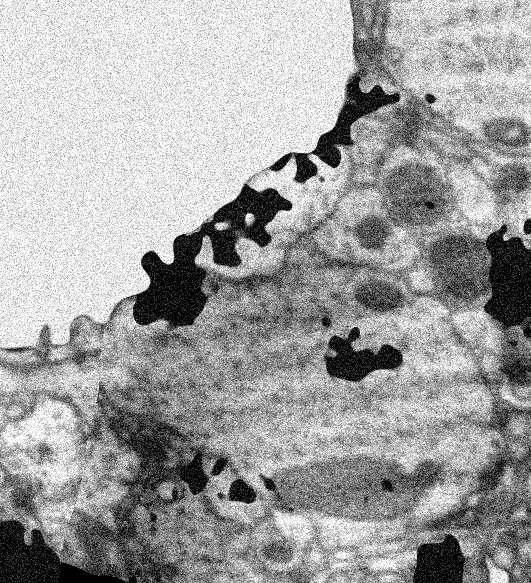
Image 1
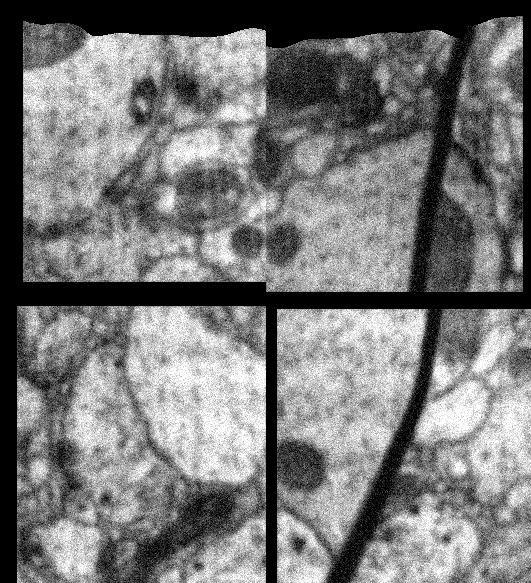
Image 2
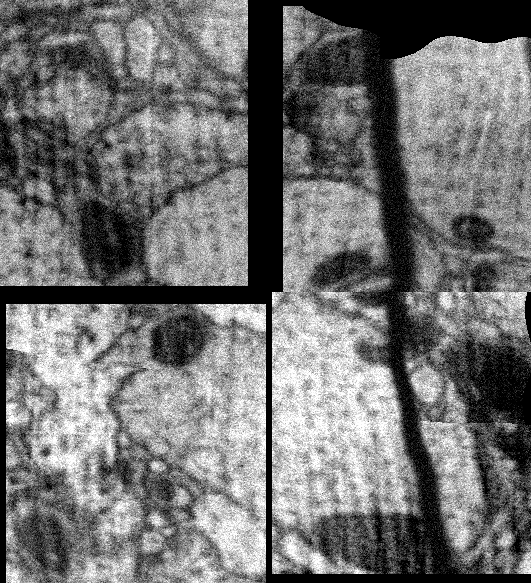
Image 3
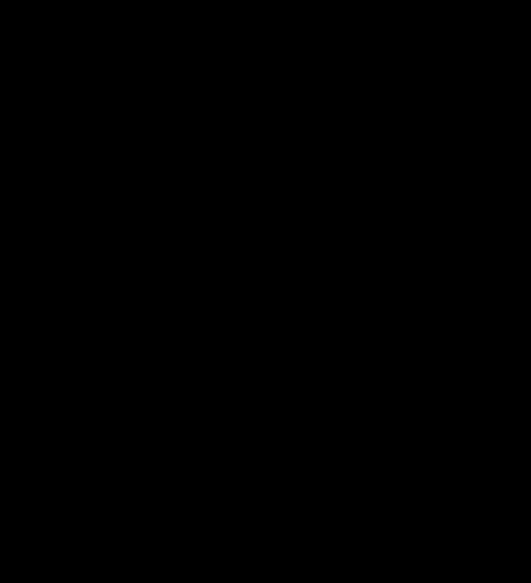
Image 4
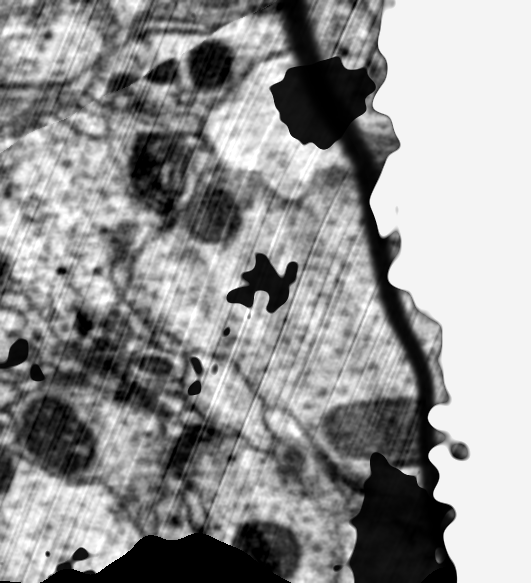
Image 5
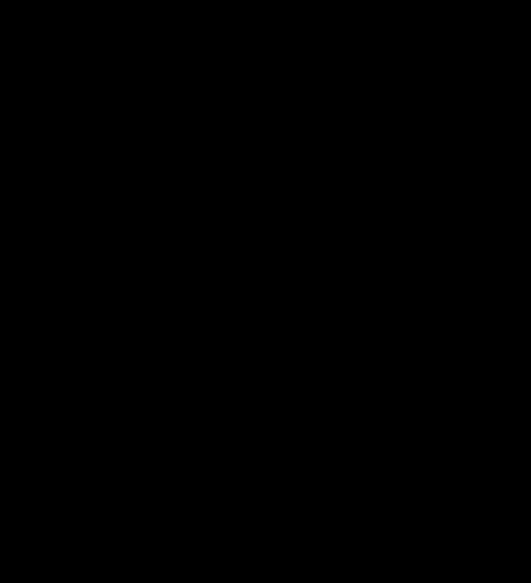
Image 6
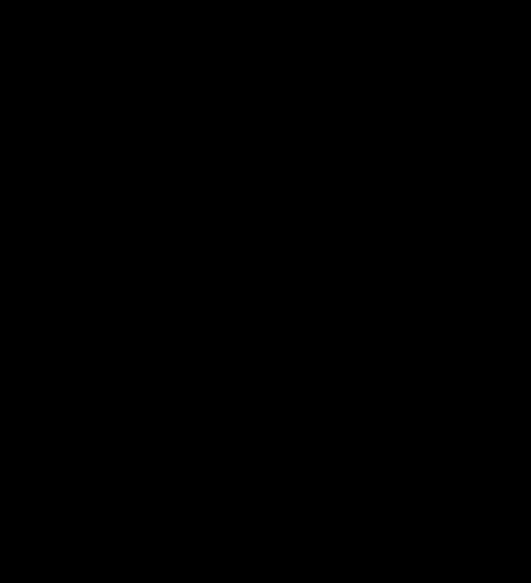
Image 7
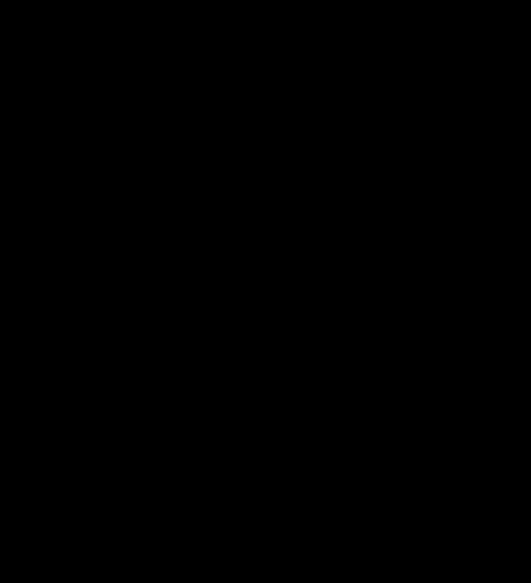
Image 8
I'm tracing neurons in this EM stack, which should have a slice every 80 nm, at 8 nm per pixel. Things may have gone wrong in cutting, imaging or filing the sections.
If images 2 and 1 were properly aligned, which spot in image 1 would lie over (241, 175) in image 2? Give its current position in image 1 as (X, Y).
(441, 227)

